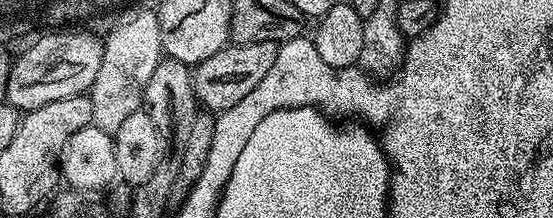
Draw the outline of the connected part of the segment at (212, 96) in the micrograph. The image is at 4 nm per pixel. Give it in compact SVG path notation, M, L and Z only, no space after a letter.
M274 41L265 43L249 43L241 45L229 43L217 55L209 55L193 69L193 84L195 87L195 100L204 110L218 115L225 112L229 107L237 107L265 79L269 67L273 67L273 59L277 59L279 45Z

